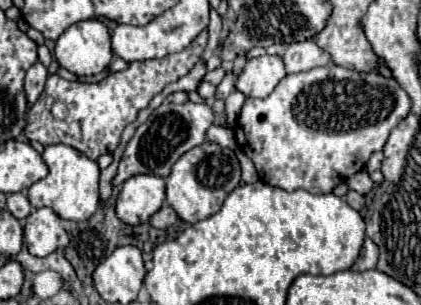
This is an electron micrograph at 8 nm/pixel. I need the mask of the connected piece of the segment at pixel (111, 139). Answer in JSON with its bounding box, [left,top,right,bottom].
[25,30,207,160]

